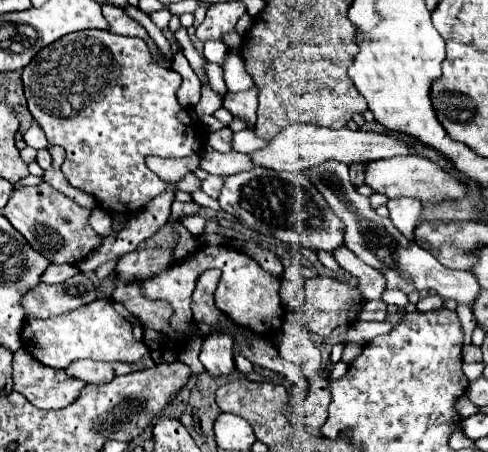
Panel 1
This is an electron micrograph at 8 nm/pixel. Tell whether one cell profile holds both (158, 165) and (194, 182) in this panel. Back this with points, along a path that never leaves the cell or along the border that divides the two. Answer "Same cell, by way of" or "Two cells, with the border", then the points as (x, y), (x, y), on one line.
Two cells, with the border (173, 185), (176, 182), (178, 182), (178, 180), (181, 179), (181, 177), (184, 177), (185, 175), (188, 175), (189, 172), (194, 171)

